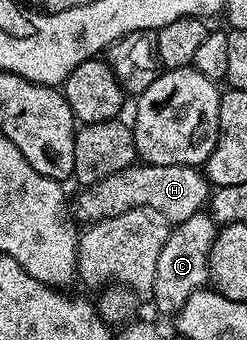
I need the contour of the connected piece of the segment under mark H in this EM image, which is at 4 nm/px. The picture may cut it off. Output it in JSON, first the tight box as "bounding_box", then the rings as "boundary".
{"bounding_box":[79,163,209,226],"boundary":[[[136,163],[122,169],[117,175],[109,175],[109,179],[101,179],[96,185],[86,186],[82,192],[79,197],[79,217],[83,223],[121,215],[130,209],[152,209],[176,226],[208,204],[209,182],[198,168],[190,165]]]}

